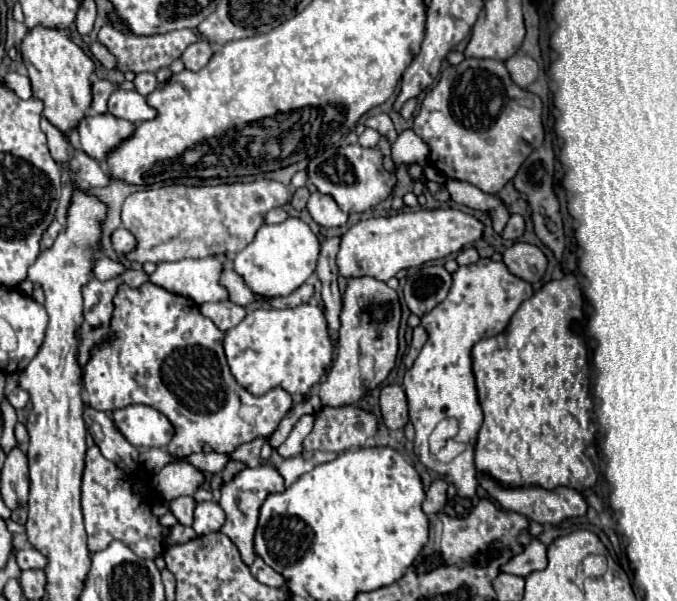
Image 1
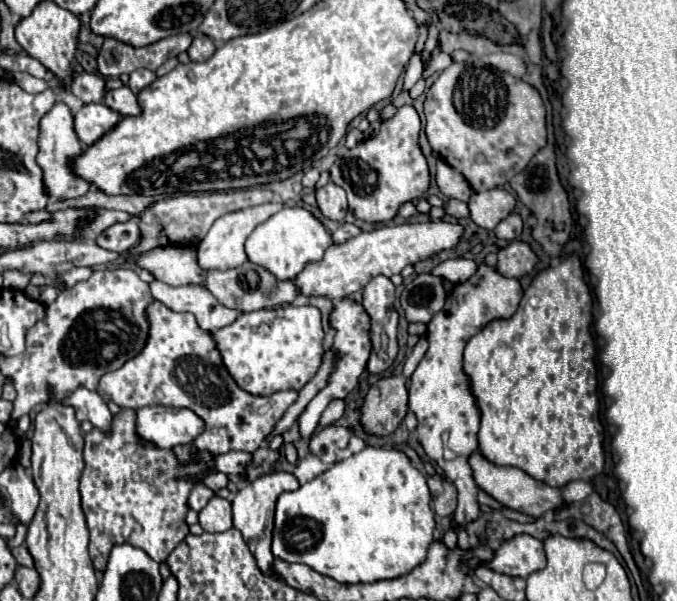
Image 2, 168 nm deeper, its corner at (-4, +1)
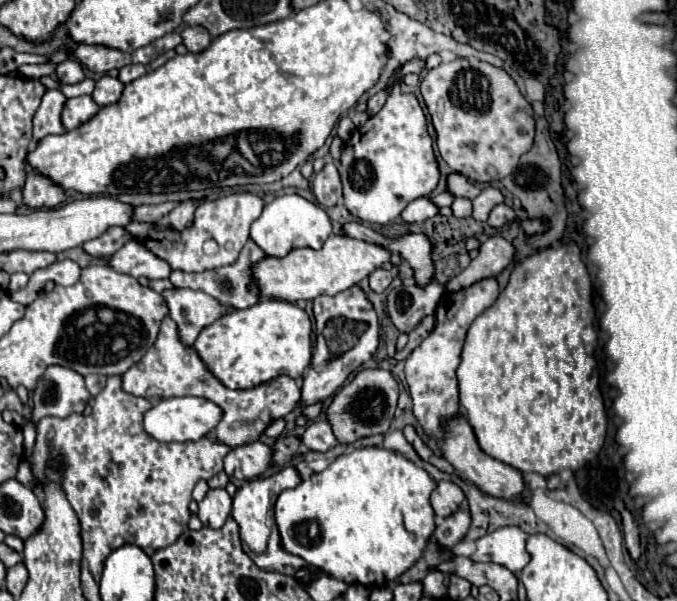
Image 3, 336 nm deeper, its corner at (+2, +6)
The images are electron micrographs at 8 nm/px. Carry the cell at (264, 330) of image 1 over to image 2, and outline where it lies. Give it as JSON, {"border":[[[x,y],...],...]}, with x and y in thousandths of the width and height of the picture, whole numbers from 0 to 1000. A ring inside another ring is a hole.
{"border":[[[417,507],[411,514],[384,514],[384,517],[369,517],[369,521],[355,521],[355,527],[343,537],[343,541],[334,541],[331,547],[322,547],[316,557],[313,557],[316,571],[319,571],[319,581],[325,584],[328,591],[328,601],[337,614],[337,621],[343,624],[343,631],[352,637],[355,647],[372,654],[372,657],[402,657],[408,651],[417,651],[417,647],[437,647],[443,651],[470,617],[473,604],[476,604],[476,591],[479,591],[479,577],[476,577],[476,567],[479,567],[479,551],[476,551],[476,537],[473,537],[473,517],[461,507],[449,507],[449,511],[437,511],[437,507]]]}

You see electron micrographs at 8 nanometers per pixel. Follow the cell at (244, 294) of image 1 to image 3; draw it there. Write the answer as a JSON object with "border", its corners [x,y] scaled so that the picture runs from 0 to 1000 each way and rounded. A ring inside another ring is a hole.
{"border":[[[366,399],[363,409],[357,413],[355,419],[355,429],[340,439],[340,443],[328,443],[328,446],[319,446],[319,449],[304,449],[304,453],[269,453],[269,449],[257,449],[251,456],[251,469],[260,476],[260,479],[284,479],[284,483],[298,483],[304,489],[310,489],[313,496],[319,496],[331,512],[346,512],[346,516],[355,516],[355,512],[369,512],[381,502],[381,493],[384,493],[384,473],[378,469],[372,449],[375,443],[390,433],[390,419],[372,403]]]}

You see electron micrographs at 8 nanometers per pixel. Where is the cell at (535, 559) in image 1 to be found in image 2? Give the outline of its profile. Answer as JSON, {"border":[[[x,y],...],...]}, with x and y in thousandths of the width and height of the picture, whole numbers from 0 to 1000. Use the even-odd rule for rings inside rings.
{"border":[[[762,890],[744,900],[733,917],[721,943],[733,953],[744,953],[753,960],[777,963],[783,953],[804,947],[806,923],[801,900],[789,897],[786,890]]]}

